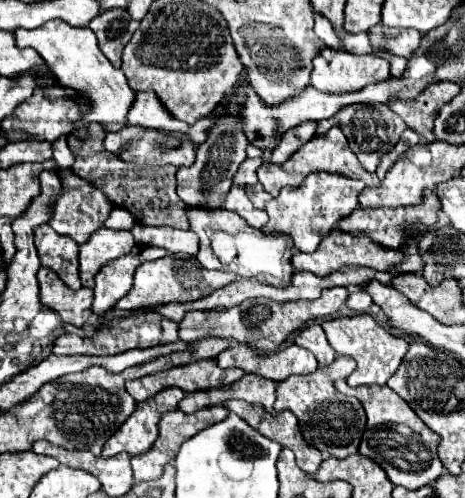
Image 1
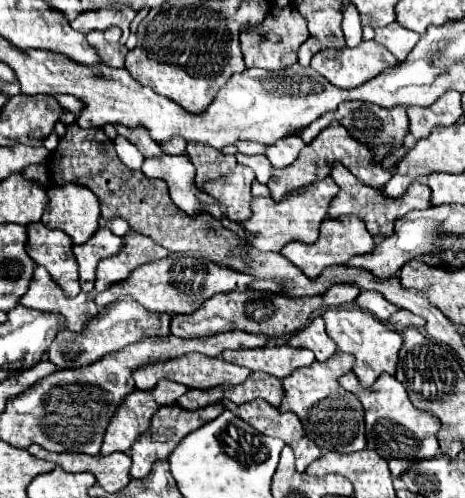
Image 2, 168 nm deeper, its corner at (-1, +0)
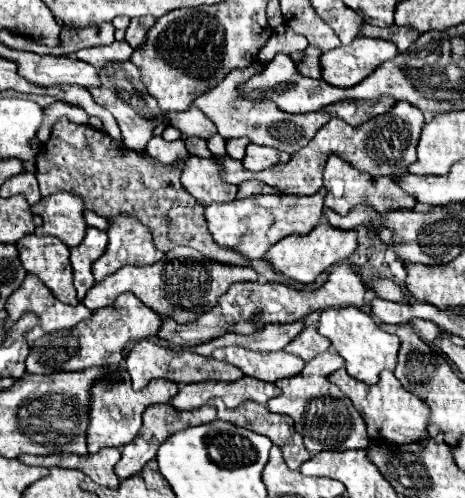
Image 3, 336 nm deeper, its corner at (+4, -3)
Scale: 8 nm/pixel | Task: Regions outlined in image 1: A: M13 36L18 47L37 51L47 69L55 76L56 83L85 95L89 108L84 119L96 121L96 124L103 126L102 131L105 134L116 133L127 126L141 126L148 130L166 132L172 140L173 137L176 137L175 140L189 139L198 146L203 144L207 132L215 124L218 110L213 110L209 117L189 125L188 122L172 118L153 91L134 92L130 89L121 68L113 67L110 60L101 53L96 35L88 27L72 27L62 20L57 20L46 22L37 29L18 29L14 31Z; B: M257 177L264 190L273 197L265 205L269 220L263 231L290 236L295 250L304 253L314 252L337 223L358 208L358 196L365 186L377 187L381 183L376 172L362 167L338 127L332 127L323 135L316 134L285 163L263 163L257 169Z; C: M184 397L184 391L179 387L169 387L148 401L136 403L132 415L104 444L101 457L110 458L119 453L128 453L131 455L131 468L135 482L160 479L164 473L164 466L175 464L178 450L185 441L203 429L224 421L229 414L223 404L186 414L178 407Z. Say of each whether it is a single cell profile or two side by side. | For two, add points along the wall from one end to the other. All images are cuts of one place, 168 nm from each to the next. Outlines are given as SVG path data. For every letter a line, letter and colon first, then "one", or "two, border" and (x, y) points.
A: two, border (135, 92), (126, 116), (127, 125)
B: two, border (365, 185), (337, 172), (315, 171), (296, 186), (285, 186), (273, 198)
C: two, border (178, 410), (165, 412), (159, 418), (158, 433), (148, 450), (131, 457)

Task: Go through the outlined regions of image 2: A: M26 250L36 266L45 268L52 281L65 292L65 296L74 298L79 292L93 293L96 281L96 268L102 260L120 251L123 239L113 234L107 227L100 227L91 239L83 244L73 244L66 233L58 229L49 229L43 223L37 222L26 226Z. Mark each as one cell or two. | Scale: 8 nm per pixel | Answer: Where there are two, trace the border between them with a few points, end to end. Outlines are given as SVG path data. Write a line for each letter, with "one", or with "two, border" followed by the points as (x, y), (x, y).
A: two, border (74, 244), (71, 249), (77, 264), (78, 282), (81, 291)

